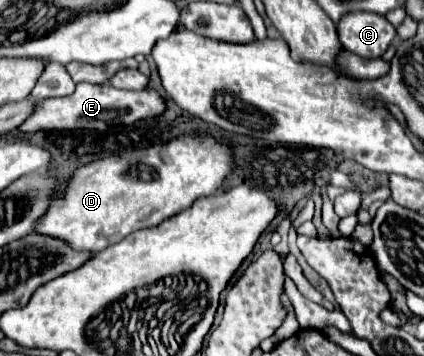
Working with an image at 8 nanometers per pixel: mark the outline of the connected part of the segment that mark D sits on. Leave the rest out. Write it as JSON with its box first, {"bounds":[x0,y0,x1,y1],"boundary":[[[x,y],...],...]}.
{"bounds":[37,132,235,252],"boundary":[[[185,132],[165,144],[153,144],[153,146],[131,150],[119,156],[95,160],[75,170],[75,176],[69,188],[61,194],[59,200],[55,200],[49,206],[47,214],[39,220],[37,232],[53,236],[53,238],[61,238],[69,242],[71,248],[75,250],[101,252],[103,248],[117,244],[131,232],[157,226],[163,220],[183,212],[199,196],[215,194],[219,186],[223,184],[223,180],[233,172],[233,168],[235,168],[233,148],[225,140],[215,138],[207,132]]]}

